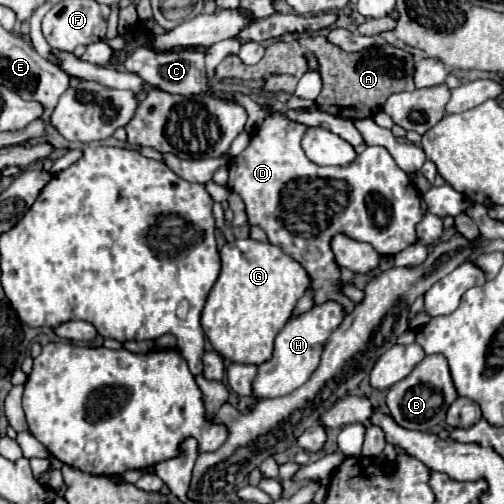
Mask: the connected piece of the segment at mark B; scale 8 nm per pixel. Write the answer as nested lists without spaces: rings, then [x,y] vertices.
[[[431,354],[425,356],[407,378],[399,380],[395,386],[389,388],[387,406],[399,426],[419,432],[433,432],[445,420],[445,412],[455,402],[455,398],[457,390],[449,374],[447,360],[441,354]]]

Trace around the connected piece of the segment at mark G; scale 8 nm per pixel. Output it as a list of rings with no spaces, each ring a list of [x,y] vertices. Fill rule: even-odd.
[[[233,240],[219,250],[219,256],[221,274],[201,312],[203,334],[221,358],[259,366],[271,358],[273,340],[291,318],[297,300],[305,294],[309,276],[299,262],[269,242]]]

